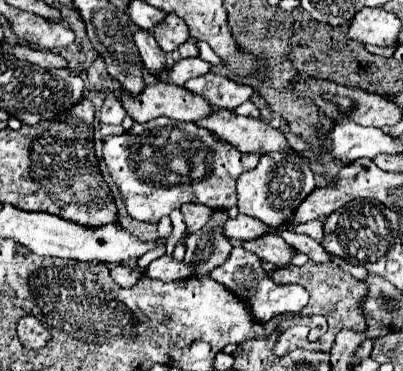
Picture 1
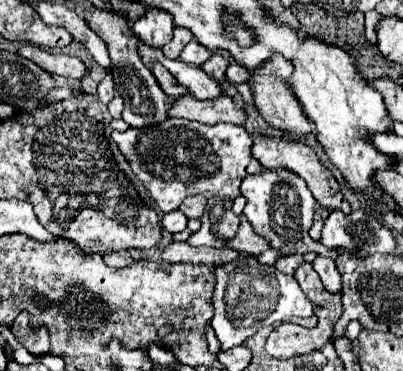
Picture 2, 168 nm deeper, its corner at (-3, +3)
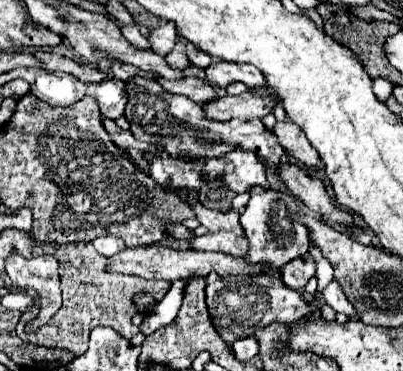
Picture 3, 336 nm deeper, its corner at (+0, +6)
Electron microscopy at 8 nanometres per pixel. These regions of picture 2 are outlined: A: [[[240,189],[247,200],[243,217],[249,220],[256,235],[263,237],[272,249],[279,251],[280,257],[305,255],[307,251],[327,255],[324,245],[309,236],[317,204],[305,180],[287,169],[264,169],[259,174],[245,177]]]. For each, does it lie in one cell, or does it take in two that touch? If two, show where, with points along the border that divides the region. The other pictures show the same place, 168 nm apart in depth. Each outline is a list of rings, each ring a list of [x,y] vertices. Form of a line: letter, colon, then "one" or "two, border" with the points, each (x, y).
A: one

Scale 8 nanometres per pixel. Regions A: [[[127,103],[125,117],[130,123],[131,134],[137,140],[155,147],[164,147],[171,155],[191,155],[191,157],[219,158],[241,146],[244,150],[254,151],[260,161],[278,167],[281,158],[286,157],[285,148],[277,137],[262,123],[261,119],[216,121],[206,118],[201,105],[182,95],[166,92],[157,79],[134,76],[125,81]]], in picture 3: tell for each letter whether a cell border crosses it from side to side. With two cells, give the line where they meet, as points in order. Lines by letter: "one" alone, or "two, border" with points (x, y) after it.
A: one

